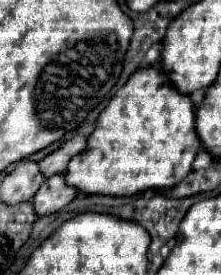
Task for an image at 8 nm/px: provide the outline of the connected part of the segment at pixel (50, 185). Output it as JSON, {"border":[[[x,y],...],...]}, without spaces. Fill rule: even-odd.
{"border":[[[51,175],[51,179],[45,179],[41,189],[33,197],[33,205],[37,215],[43,217],[61,211],[75,197],[77,197],[77,189],[65,183],[65,175]]]}

